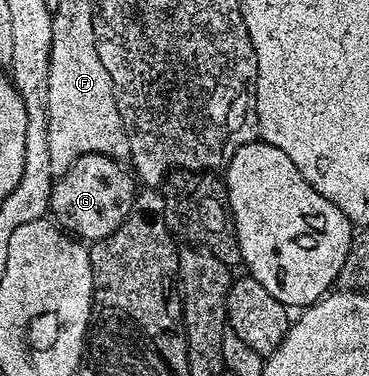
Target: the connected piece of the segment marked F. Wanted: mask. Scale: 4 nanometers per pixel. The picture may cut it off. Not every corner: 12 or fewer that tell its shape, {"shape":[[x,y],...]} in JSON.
{"shape":[[95,40],[51,52],[51,166],[124,161],[127,134]]}

